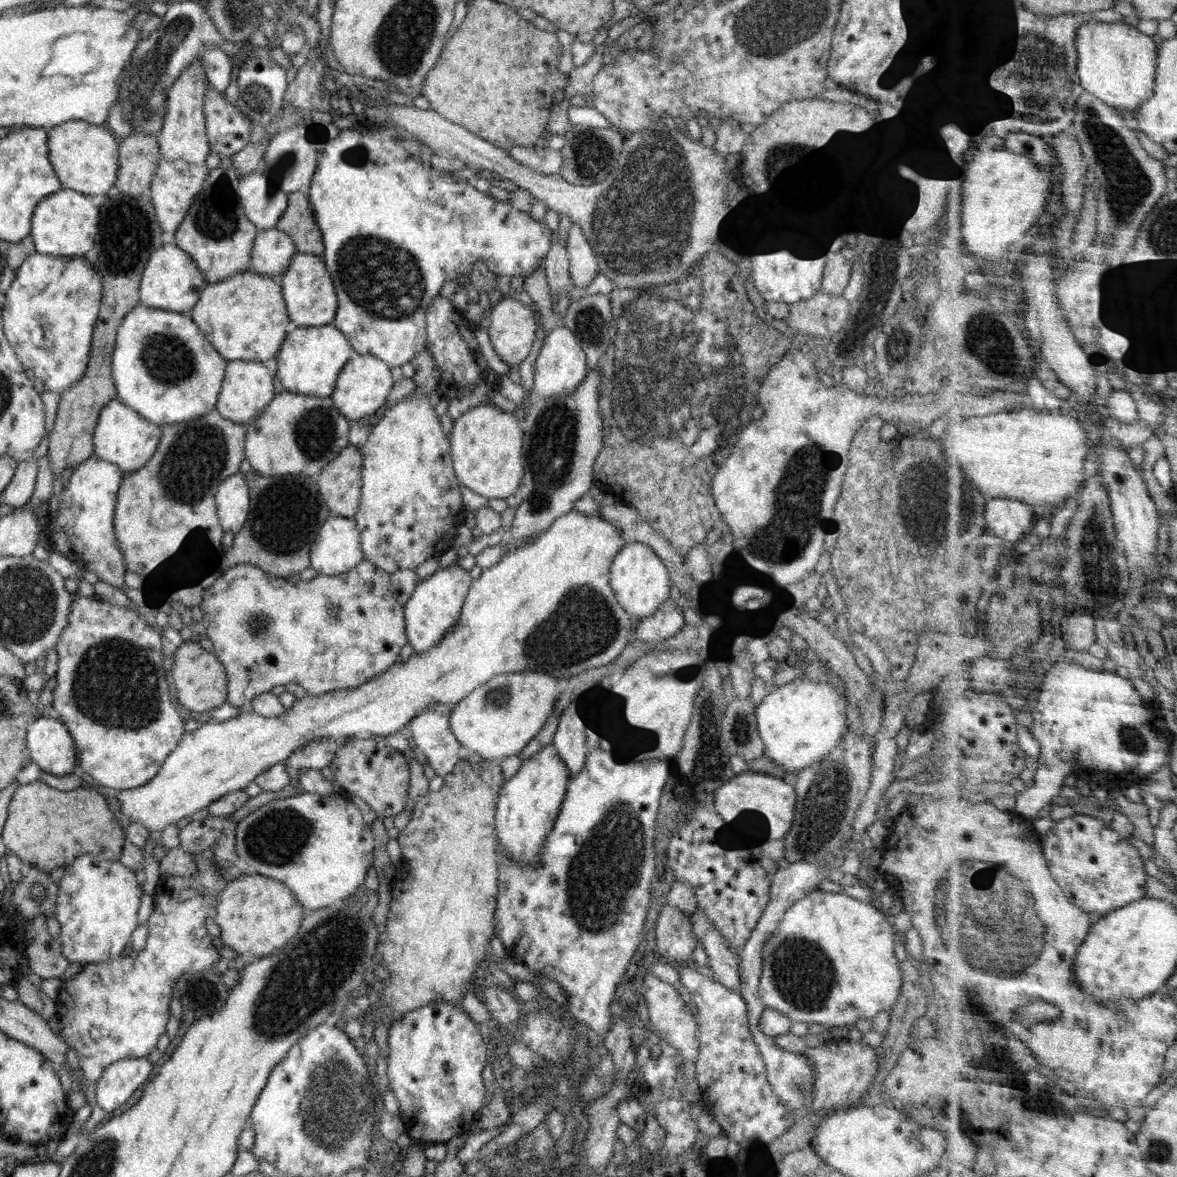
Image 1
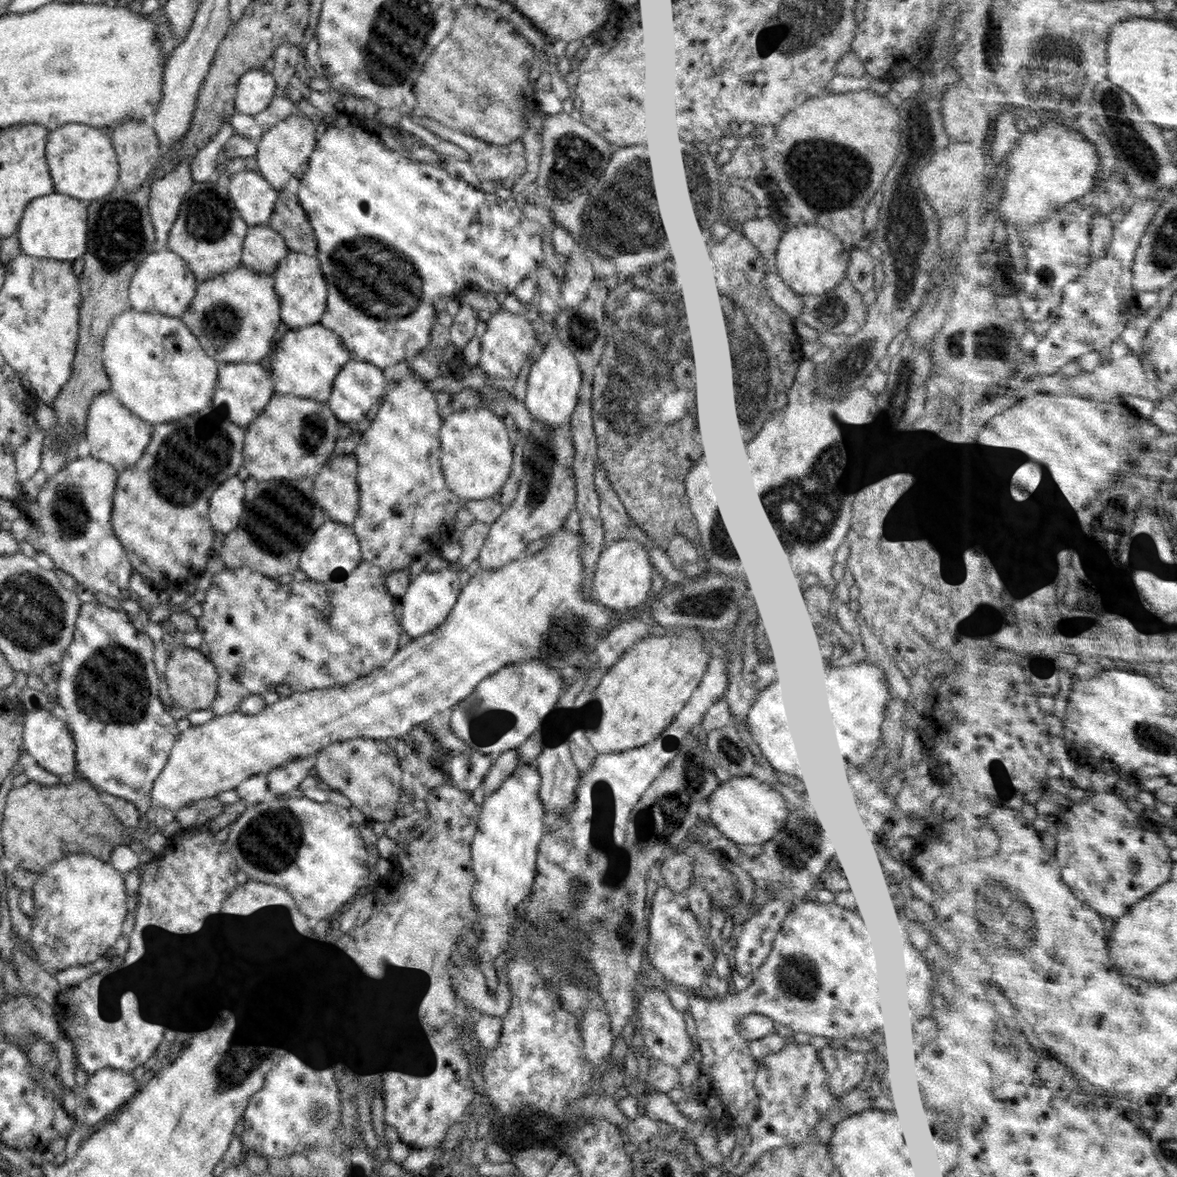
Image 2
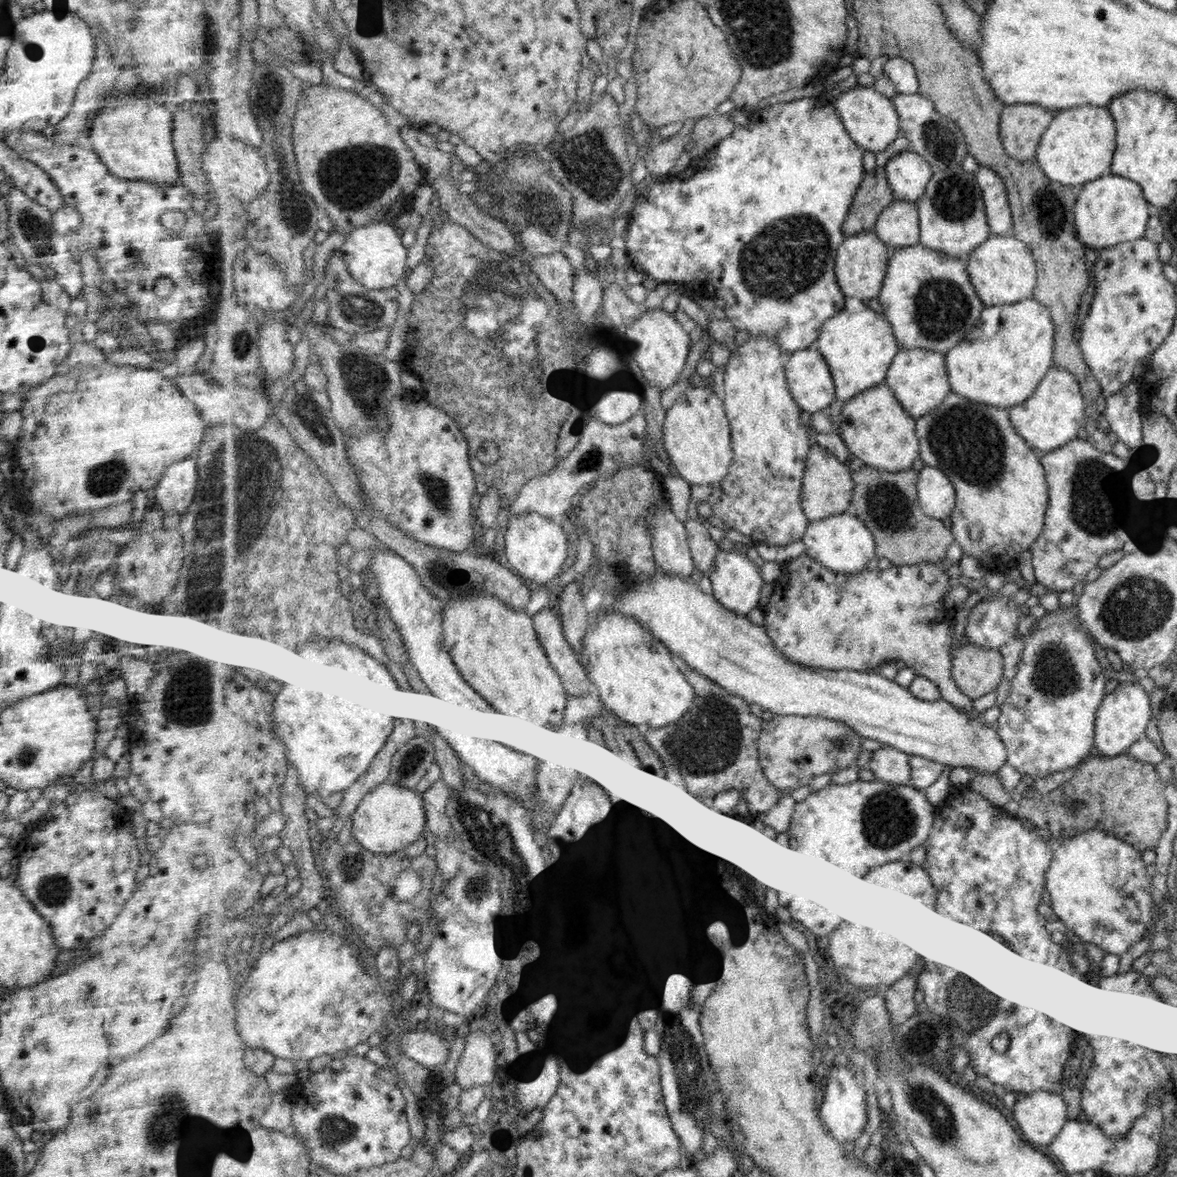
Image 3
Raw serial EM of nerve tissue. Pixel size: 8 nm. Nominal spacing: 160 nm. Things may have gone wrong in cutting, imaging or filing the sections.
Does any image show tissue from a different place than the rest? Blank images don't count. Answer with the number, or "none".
none

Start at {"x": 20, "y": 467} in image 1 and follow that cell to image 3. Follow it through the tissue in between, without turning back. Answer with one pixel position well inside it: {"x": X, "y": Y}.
{"x": 1122, "y": 412}

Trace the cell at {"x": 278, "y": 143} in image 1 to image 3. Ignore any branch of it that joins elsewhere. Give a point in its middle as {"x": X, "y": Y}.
{"x": 869, "y": 118}

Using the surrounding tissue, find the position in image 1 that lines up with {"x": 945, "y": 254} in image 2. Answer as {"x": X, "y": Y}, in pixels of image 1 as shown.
{"x": 928, "y": 258}

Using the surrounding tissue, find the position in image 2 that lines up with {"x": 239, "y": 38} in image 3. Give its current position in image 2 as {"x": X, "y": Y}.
{"x": 959, "y": 37}

